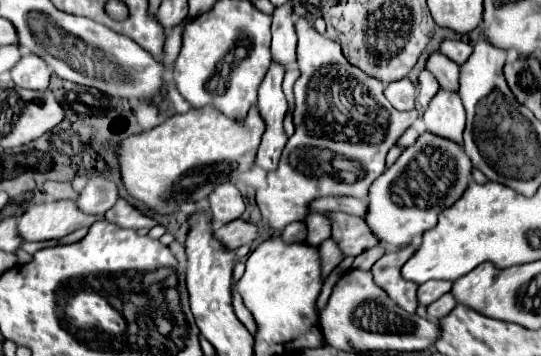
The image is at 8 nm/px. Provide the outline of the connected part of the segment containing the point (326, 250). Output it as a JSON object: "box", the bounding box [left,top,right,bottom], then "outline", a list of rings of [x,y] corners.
{"box":[320,238,346,278],"outline":[[[328,238],[320,244],[320,252],[322,252],[322,276],[326,278],[346,256],[340,252],[340,248],[336,246],[336,242],[332,238]]]}

